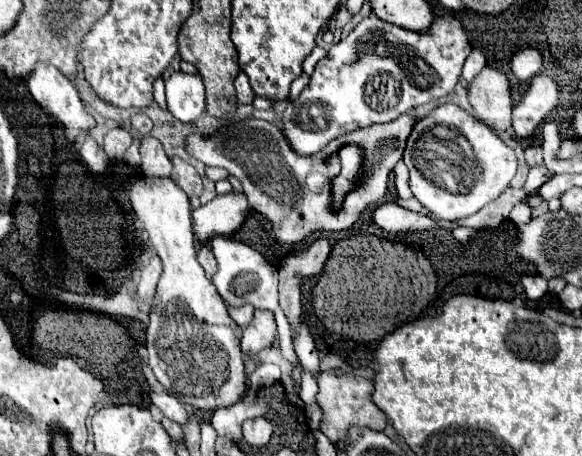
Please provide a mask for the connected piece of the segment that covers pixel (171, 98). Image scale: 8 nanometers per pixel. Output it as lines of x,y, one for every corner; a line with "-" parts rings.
182,71
172,73
166,79
166,103
168,111
182,123
192,123
206,109
204,81
196,75
186,75

